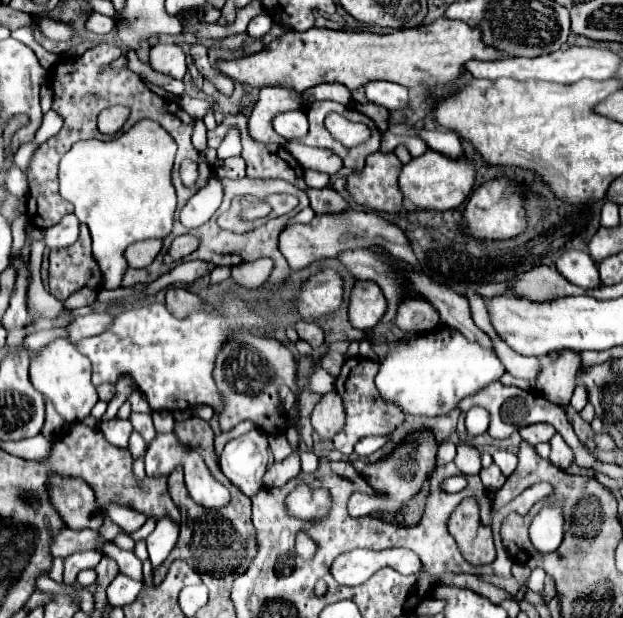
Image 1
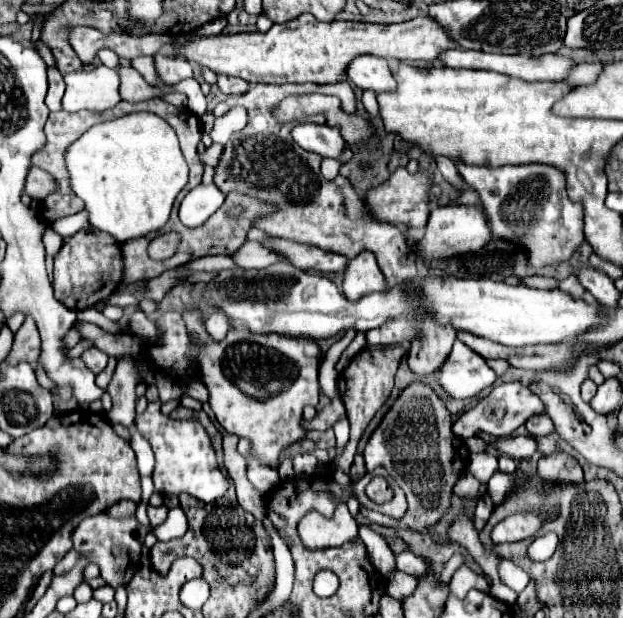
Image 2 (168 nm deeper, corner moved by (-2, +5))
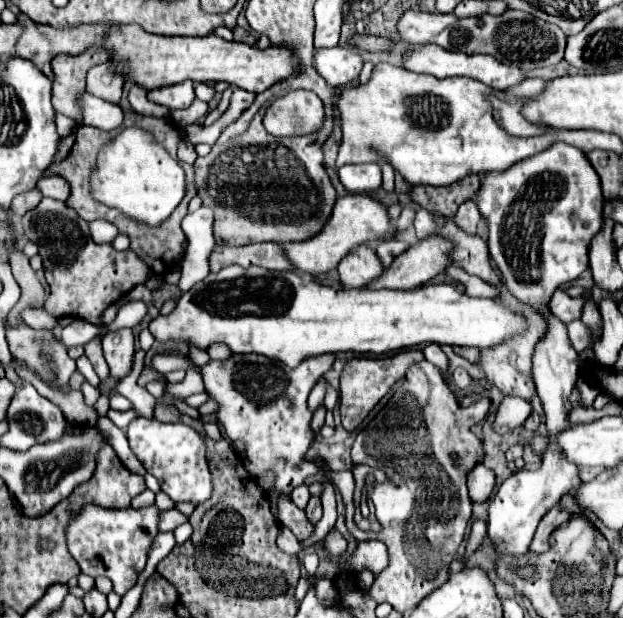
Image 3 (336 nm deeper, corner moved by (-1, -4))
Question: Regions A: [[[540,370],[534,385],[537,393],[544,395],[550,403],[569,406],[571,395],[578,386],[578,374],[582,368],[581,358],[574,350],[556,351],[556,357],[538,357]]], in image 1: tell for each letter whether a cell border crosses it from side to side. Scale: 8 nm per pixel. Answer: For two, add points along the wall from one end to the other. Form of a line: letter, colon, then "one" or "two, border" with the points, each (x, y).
A: one

